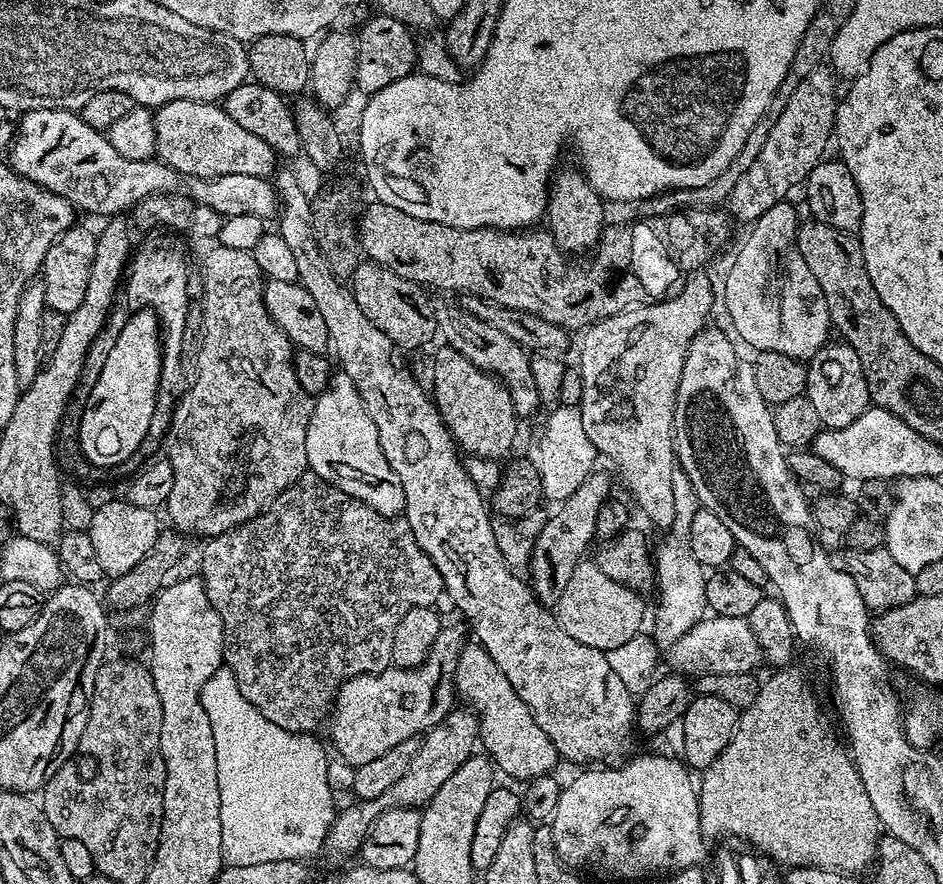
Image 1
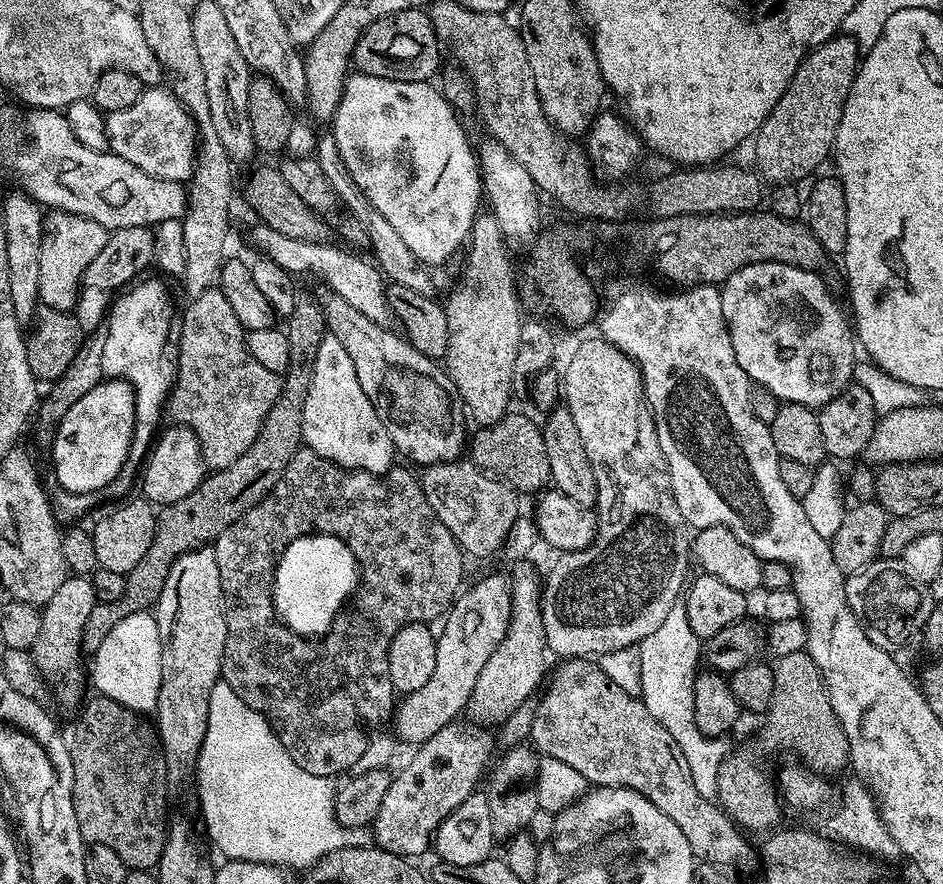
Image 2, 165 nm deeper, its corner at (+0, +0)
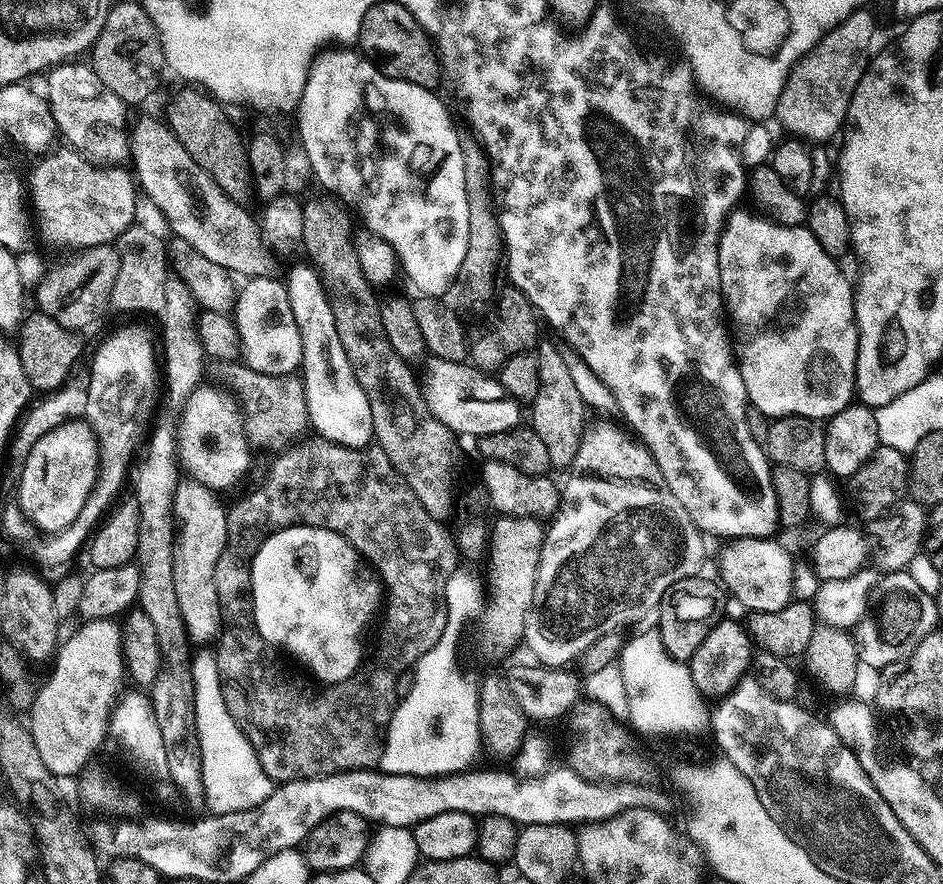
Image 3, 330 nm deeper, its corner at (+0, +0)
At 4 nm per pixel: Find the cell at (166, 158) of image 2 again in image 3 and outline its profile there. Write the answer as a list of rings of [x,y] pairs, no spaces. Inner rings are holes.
[[[65,62],[47,73],[46,99],[52,107],[59,131],[69,145],[80,155],[101,166],[119,165],[120,156],[130,152],[130,136],[124,132],[126,105],[104,83],[87,63]]]

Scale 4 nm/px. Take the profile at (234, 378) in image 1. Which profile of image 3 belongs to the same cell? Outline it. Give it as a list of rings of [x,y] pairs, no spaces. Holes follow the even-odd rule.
[[[228,362],[223,367],[224,380],[232,387],[231,395],[238,401],[244,421],[244,434],[253,449],[276,444],[279,440],[292,442],[303,437],[307,433],[304,431],[309,431],[308,403],[304,393],[304,382],[299,375],[262,374],[243,362]]]

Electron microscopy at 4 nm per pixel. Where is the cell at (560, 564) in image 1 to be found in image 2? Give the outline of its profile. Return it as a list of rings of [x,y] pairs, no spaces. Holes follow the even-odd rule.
[[[520,562],[515,565],[516,573],[511,573],[512,585],[512,617],[510,626],[498,642],[494,654],[490,654],[486,666],[482,666],[482,674],[478,674],[478,682],[474,682],[474,690],[468,699],[467,715],[481,726],[501,722],[507,718],[516,706],[531,696],[536,696],[542,681],[545,679],[544,656],[544,627],[542,626],[542,610],[540,597],[542,595],[542,580],[531,568],[530,563]]]

